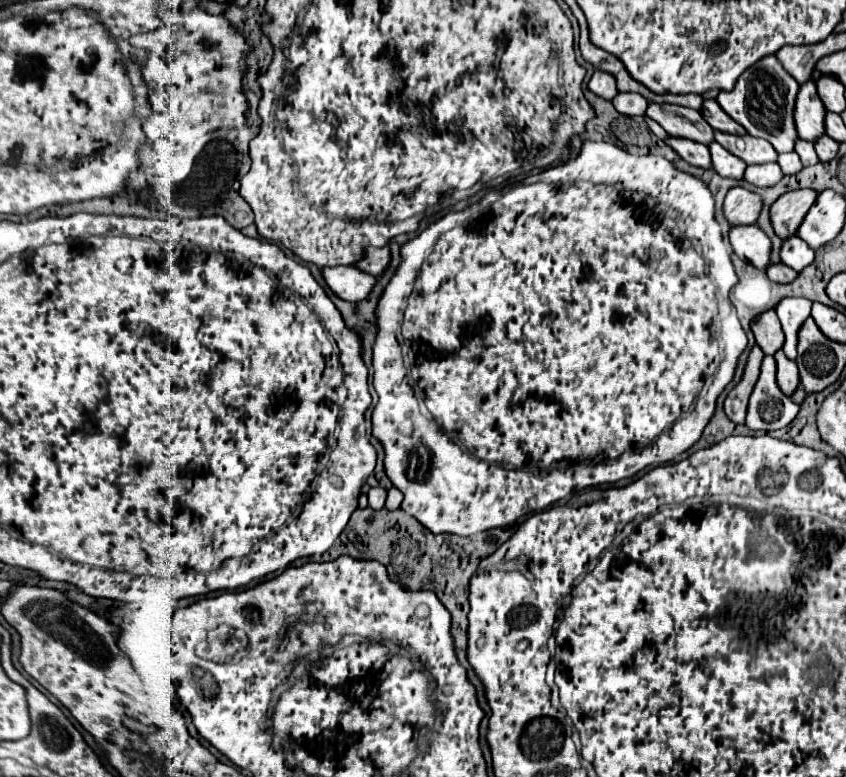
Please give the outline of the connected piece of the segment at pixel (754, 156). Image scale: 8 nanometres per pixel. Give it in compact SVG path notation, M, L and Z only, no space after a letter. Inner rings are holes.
M714 132L714 140L744 160L746 164L764 164L764 162L776 162L776 152L770 148L770 142L762 138L752 138L752 136L736 136L736 134L726 134L726 132Z

